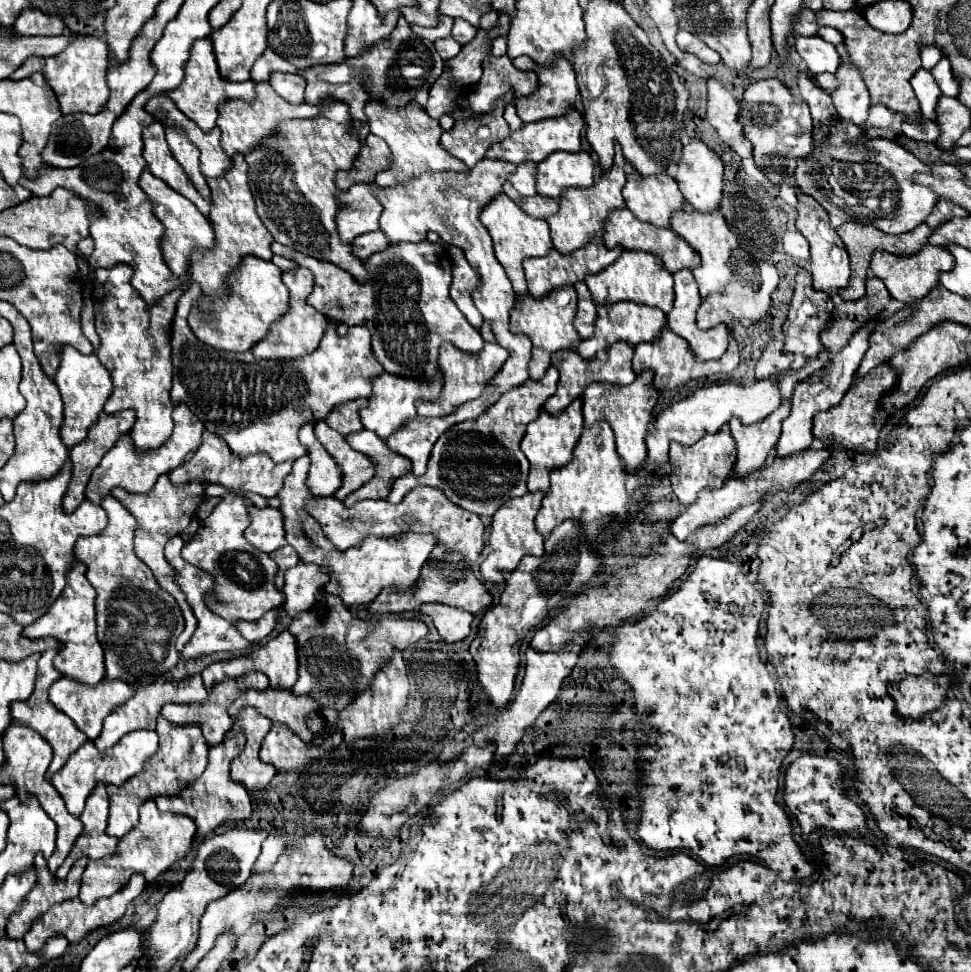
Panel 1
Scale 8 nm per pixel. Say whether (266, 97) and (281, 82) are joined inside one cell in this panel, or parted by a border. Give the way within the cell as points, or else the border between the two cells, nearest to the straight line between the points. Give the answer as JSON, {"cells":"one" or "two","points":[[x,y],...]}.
{"cells":"two","points":[[269,82],[269,85],[289,103],[302,105],[306,102]]}

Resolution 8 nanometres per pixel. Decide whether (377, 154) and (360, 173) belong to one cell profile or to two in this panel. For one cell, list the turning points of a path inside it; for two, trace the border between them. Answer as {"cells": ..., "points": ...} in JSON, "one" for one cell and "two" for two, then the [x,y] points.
{"cells":"one","points":[[374,168]]}

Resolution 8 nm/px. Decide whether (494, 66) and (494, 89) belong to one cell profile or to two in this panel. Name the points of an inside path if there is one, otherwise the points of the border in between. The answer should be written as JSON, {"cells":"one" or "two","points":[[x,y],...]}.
{"cells":"one","points":[[493,77]]}

